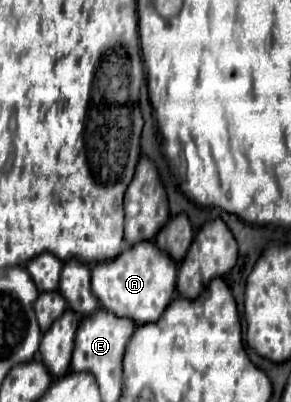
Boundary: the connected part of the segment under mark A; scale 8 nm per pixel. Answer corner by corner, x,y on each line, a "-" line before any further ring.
148,240
148,244
136,244
116,256
116,260
108,260
108,264
92,264
92,292
98,296
100,306
116,316
128,316
136,324
156,322
176,294
176,262
168,256
168,252
160,252
152,240

